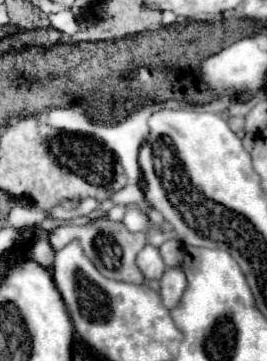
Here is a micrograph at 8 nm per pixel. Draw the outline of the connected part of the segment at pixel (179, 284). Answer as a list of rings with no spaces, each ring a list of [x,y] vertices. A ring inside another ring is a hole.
[[[179,267],[167,269],[159,283],[161,283],[159,293],[161,293],[163,305],[165,305],[167,309],[173,309],[173,307],[179,303],[183,291],[185,291],[185,273],[183,273]]]

